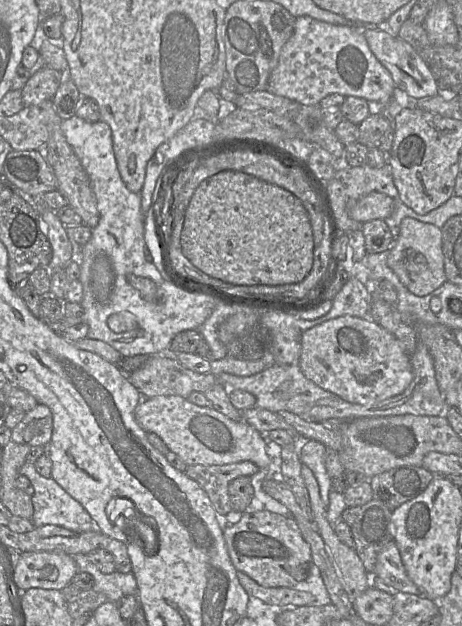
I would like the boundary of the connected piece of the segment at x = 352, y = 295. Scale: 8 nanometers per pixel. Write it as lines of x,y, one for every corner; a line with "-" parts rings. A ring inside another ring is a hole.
355,276
351,277
332,300
331,309
323,316
314,320
297,318
297,326
301,332
319,325
327,320
340,316
370,318
372,295
366,286

